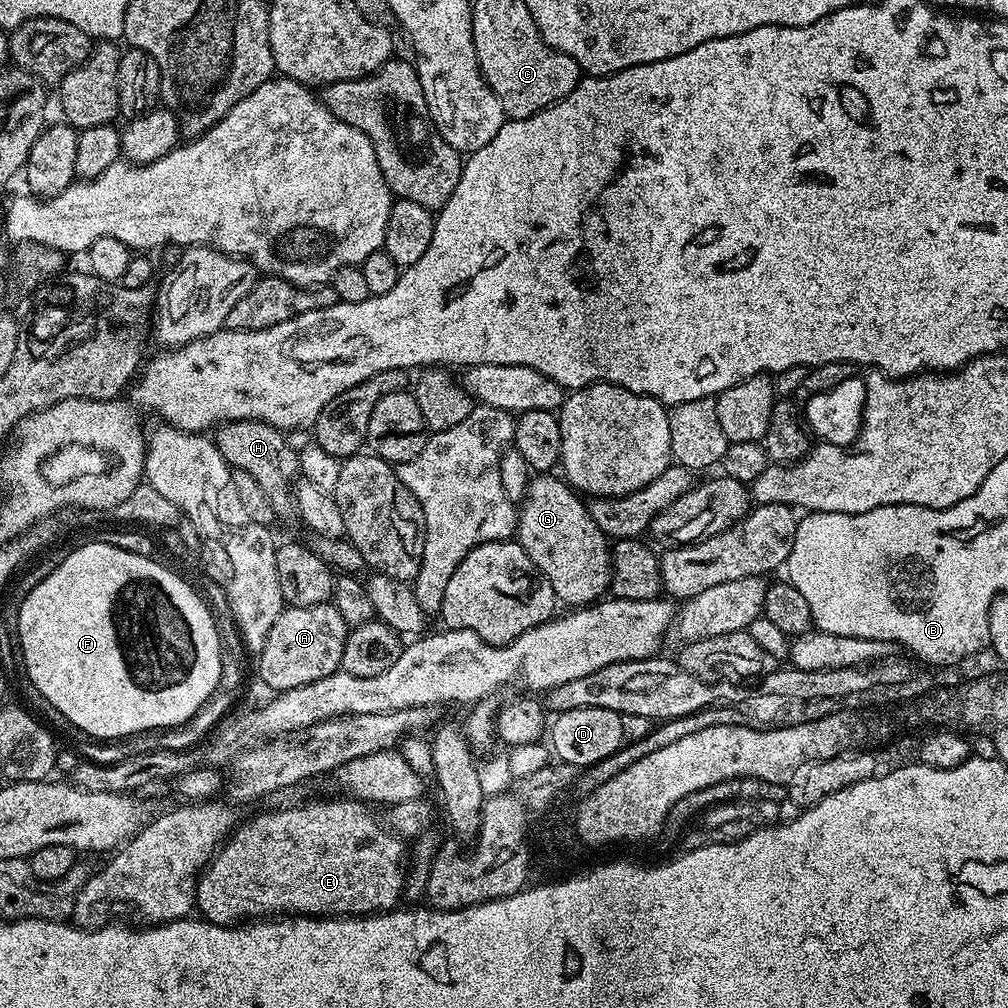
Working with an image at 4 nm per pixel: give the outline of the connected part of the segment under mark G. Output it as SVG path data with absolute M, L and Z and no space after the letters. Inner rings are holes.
M533 475L518 508L514 533L530 562L550 582L557 601L568 604L564 606L587 606L599 601L612 583L610 541L596 528L589 505L579 499L583 500L559 475Z

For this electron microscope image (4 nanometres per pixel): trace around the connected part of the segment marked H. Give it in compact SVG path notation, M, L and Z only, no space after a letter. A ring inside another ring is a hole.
M230 420L219 425L214 432L215 446L224 461L232 468L246 470L246 474L250 474L250 478L254 478L254 482L262 486L262 490L268 495L268 501L280 514L293 511L294 492L290 485L300 471L297 449L292 449L284 436L287 435L281 429L261 420Z

